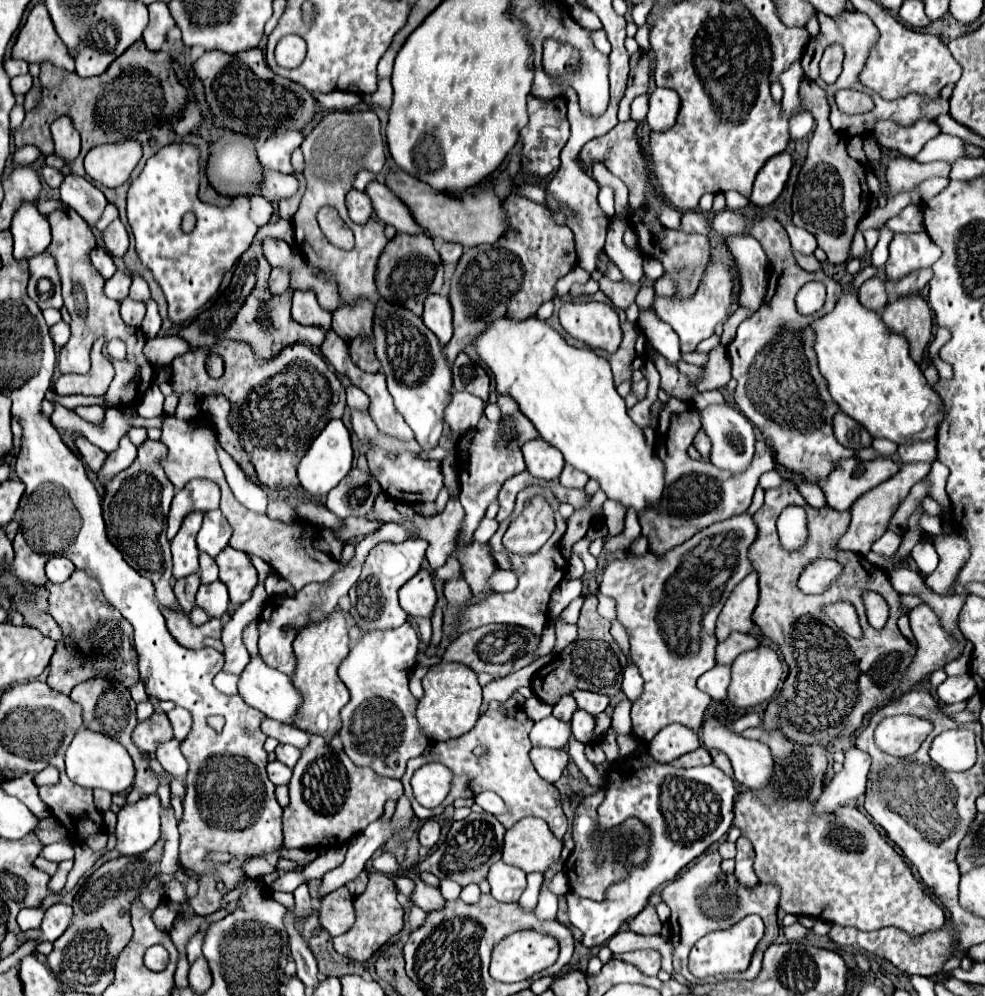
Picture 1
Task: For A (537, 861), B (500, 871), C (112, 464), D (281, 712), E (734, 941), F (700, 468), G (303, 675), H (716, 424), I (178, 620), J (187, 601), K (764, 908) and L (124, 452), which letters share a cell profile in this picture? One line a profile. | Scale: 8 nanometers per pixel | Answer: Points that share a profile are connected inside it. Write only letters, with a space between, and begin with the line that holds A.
A
B
C L
D
E
F
G
H
I
J
K

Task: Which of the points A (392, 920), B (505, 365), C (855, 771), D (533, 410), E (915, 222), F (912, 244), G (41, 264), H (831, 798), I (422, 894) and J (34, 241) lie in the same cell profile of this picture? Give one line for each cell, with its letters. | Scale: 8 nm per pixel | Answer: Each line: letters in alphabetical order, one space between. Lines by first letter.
A
B D
C H
E
F
G
I
J

